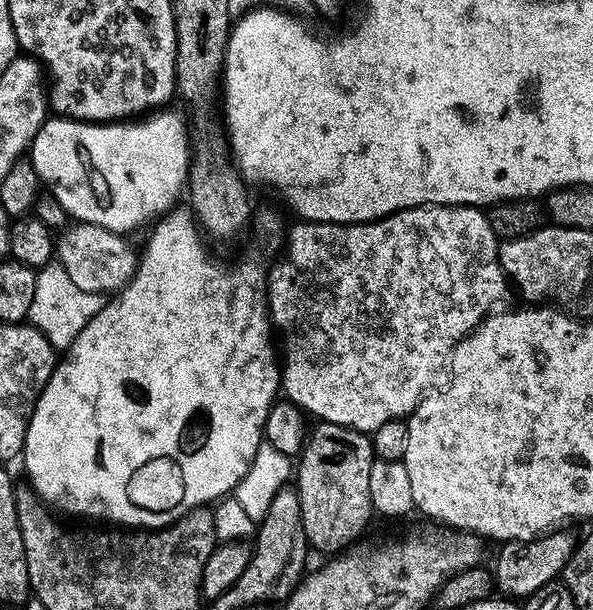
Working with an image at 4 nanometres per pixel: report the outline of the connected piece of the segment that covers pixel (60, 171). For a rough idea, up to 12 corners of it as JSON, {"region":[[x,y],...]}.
{"region":[[177,113],[58,116],[31,143],[74,222],[129,235],[180,202]]}

